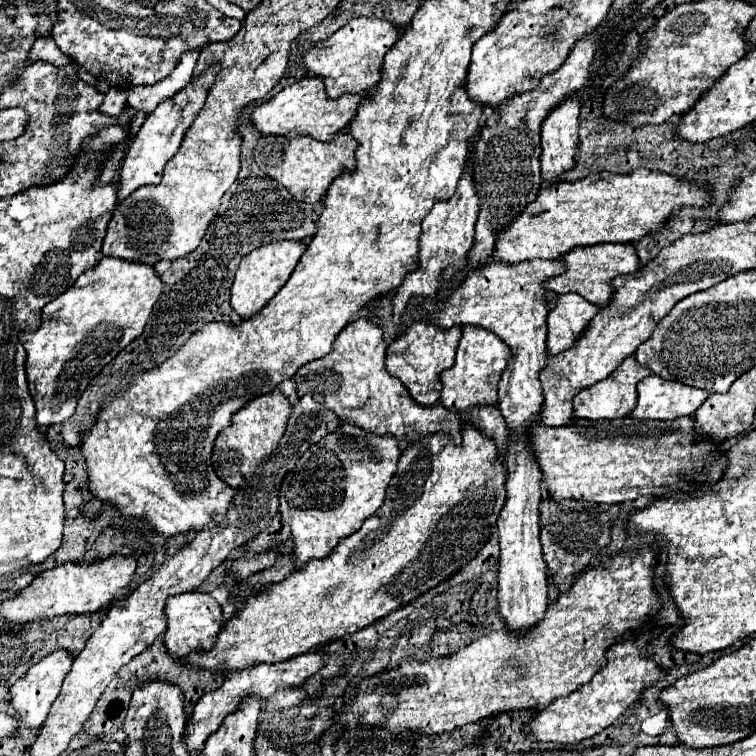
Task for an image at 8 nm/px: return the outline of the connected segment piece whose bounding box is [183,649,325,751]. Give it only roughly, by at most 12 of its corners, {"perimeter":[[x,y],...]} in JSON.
{"perimeter":[[325,651],[257,663],[227,673],[223,685],[193,707],[187,751],[203,747],[241,697],[267,699],[277,687],[301,687]]}

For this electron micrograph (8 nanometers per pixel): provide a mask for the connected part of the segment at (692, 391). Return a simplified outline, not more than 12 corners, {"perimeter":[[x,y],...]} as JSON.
{"perimeter":[[649,375],[637,385],[637,419],[693,415],[709,397]]}

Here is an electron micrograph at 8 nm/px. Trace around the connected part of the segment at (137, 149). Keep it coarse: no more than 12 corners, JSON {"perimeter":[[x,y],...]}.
{"perimeter":[[217,63],[145,119],[117,179],[117,201],[161,181],[203,107]]}

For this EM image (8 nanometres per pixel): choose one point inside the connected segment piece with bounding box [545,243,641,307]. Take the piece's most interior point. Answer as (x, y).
(589, 273)

